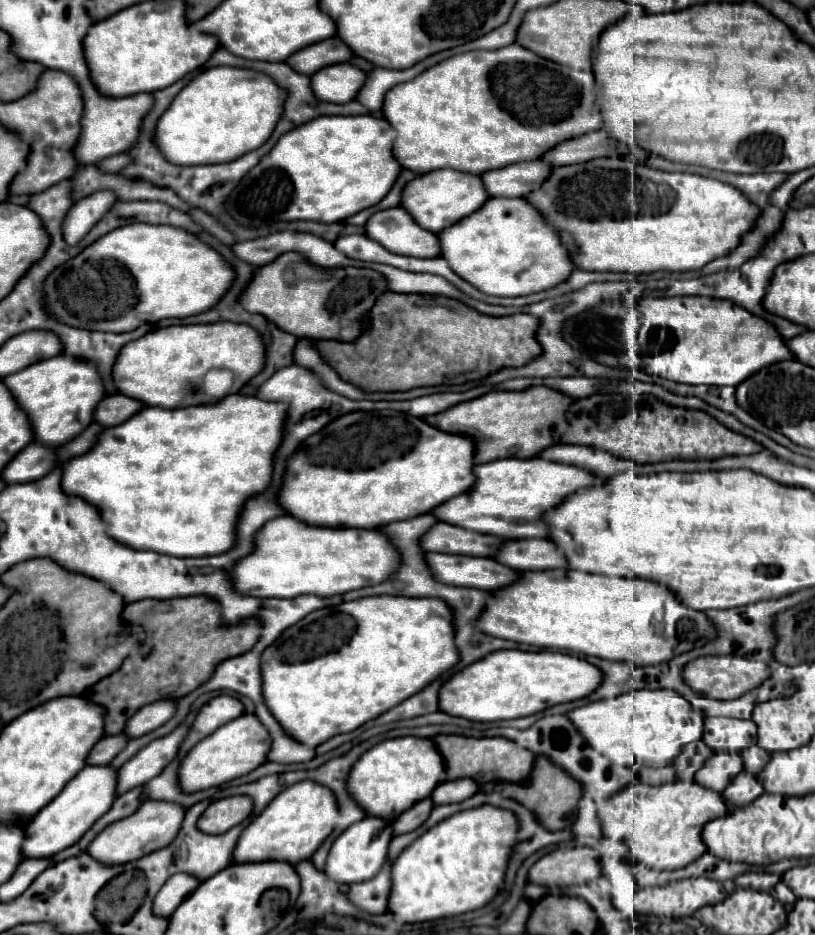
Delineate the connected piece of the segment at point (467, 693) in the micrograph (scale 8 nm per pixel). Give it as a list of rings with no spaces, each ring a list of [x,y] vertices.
[[[495,651],[483,661],[455,673],[439,693],[439,707],[445,713],[471,721],[501,721],[539,713],[547,707],[591,695],[603,681],[599,667],[585,659],[557,651]]]

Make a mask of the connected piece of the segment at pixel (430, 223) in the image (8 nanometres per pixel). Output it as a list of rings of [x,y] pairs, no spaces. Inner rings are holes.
[[[437,169],[413,179],[405,187],[401,207],[405,207],[421,227],[439,233],[451,227],[453,223],[457,223],[459,219],[471,215],[471,211],[477,211],[487,199],[489,197],[487,197],[487,189],[483,187],[481,175],[471,175],[455,169]]]

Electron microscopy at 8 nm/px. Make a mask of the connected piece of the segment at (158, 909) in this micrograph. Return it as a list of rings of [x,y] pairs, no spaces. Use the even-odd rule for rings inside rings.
[[[175,873],[171,879],[167,879],[167,883],[157,893],[155,903],[153,903],[153,911],[157,915],[171,917],[171,913],[179,907],[179,903],[183,899],[187,899],[187,895],[191,895],[199,883],[201,881],[195,879],[195,875]]]

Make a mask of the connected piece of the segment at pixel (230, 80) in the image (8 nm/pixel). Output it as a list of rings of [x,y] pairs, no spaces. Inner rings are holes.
[[[211,67],[197,75],[171,103],[171,107],[163,113],[157,123],[157,143],[163,155],[171,163],[225,163],[245,155],[247,151],[259,149],[273,133],[275,123],[279,123],[279,115],[283,115],[287,91],[279,91],[275,81],[269,75],[263,75],[255,69],[239,69],[239,67]]]

